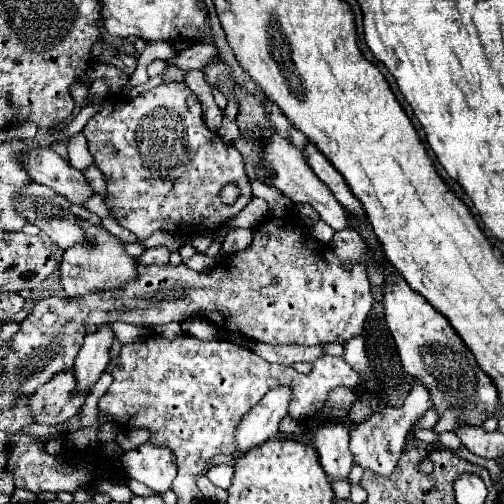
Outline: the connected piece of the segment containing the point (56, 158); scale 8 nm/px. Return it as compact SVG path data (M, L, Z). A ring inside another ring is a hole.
M33 148L21 156L21 164L33 182L53 188L73 204L83 204L93 194L83 172L65 162L53 148Z

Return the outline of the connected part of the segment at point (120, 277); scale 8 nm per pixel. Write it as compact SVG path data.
M79 218L79 226L83 228L87 236L87 244L75 244L63 252L63 260L59 266L59 280L69 298L79 298L91 292L107 292L115 288L123 288L123 284L129 284L137 280L137 260L129 256L123 250L123 240L113 236L111 232L93 226L85 218Z

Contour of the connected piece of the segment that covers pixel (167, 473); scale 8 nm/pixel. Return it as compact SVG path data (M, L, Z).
M145 442L133 450L123 452L121 460L129 478L147 484L157 494L167 492L177 474L175 456L163 444Z

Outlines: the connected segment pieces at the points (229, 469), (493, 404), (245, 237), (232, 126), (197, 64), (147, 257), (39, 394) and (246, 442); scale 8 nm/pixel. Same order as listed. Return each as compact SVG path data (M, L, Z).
M229 464L213 466L213 468L209 468L207 478L209 478L215 486L219 486L219 488L229 488L229 484L231 484L231 480L233 480L233 466L229 466Z
M389 274L385 278L383 308L385 308L387 328L397 344L397 352L401 356L405 372L415 376L421 384L427 384L431 398L433 398L433 408L441 414L441 420L435 426L437 432L451 432L455 424L483 424L487 416L499 410L499 396L497 396L497 388L493 386L491 378L481 368L477 368L473 354L465 348L461 338L455 334L449 320L441 312L437 312L419 292L411 290L411 286L403 280L403 276Z
M245 228L229 230L225 240L223 240L223 254L233 254L233 252L239 252L239 250L245 250L251 242L251 236L253 236L253 232L245 230Z
M225 118L225 120L223 120L223 126L221 126L221 130L219 130L217 134L221 136L223 142L229 142L229 144L235 144L235 142L239 140L239 128L237 128L235 120L229 122L229 120Z
M191 44L189 48L175 52L173 56L169 56L165 62L169 66L177 66L181 70L201 70L207 66L207 62L211 60L211 56L219 56L217 46L213 44Z
M165 246L147 248L139 256L139 264L143 264L143 266L149 266L149 264L167 264L167 262L169 262L169 250Z
M73 368L55 374L31 398L29 406L39 424L59 424L73 418L85 404L89 392L77 390Z
M275 386L271 388L259 404L243 416L239 422L237 444L239 452L247 452L265 440L271 440L279 434L279 422L287 416L291 402L291 386Z

